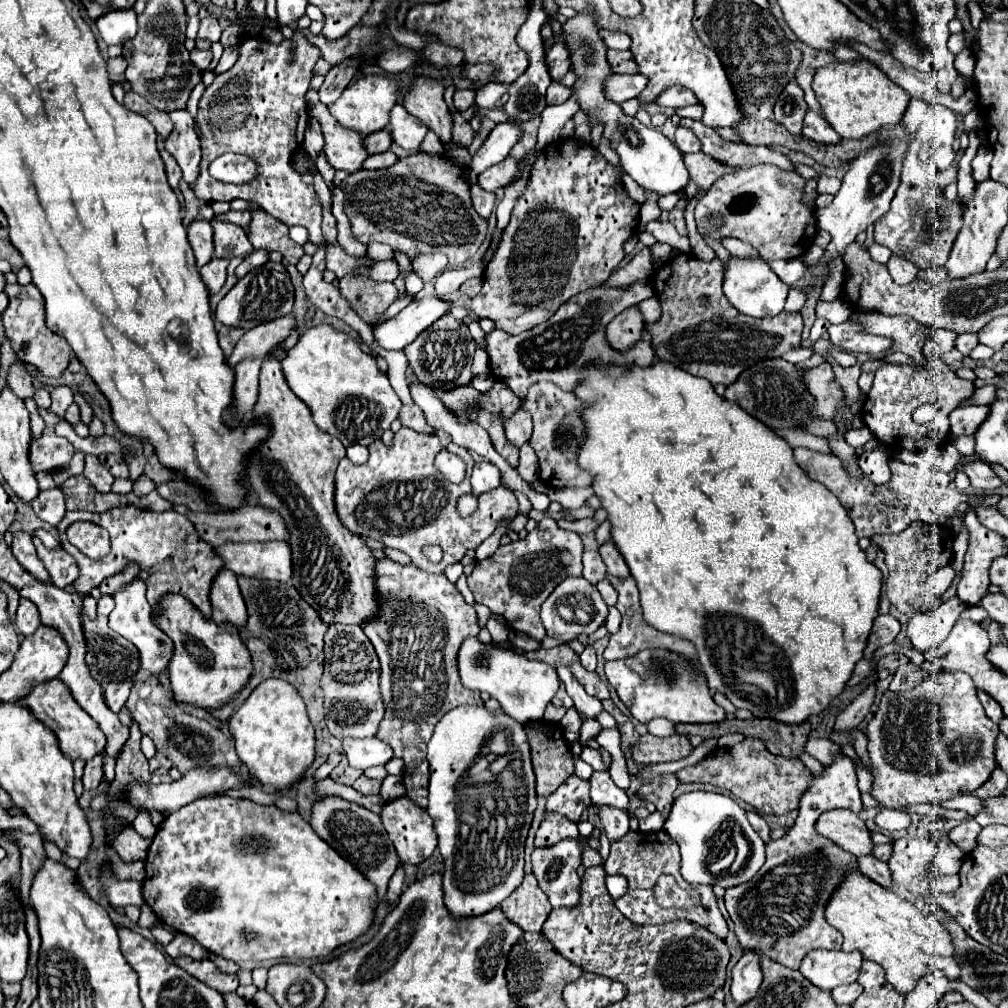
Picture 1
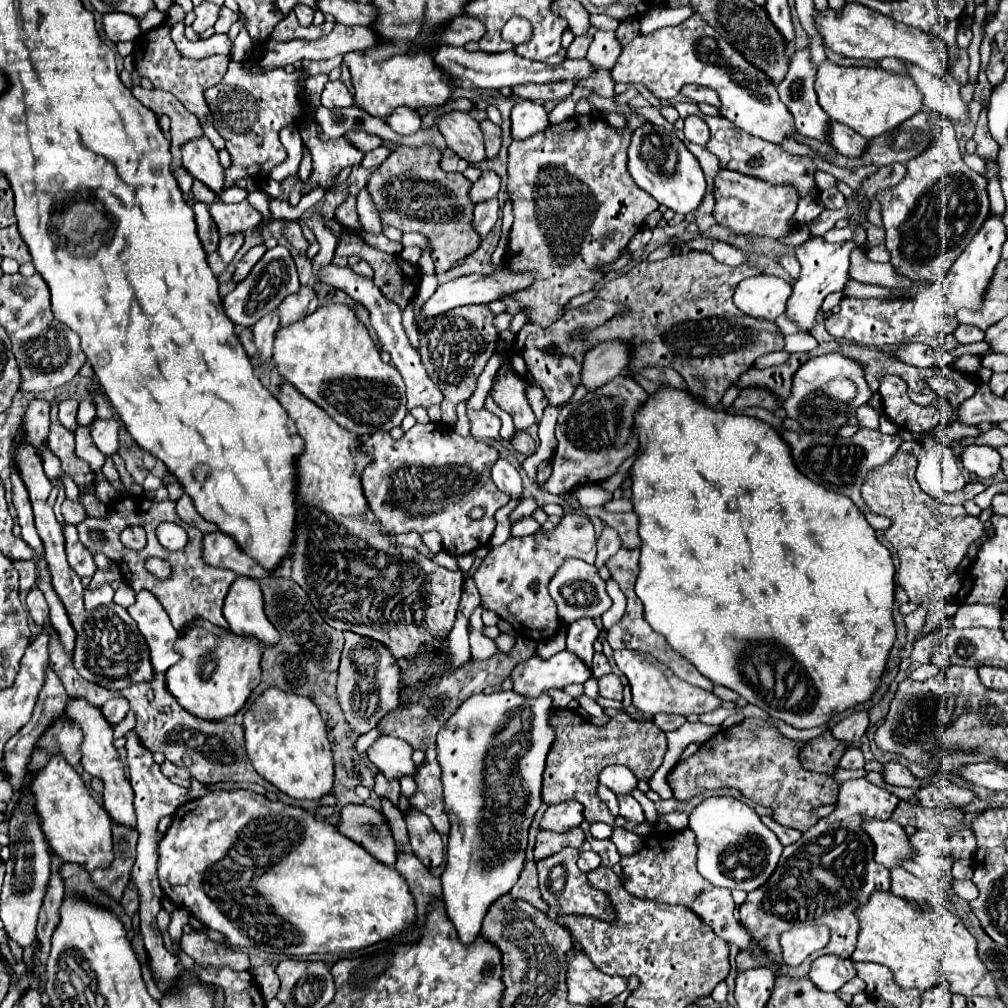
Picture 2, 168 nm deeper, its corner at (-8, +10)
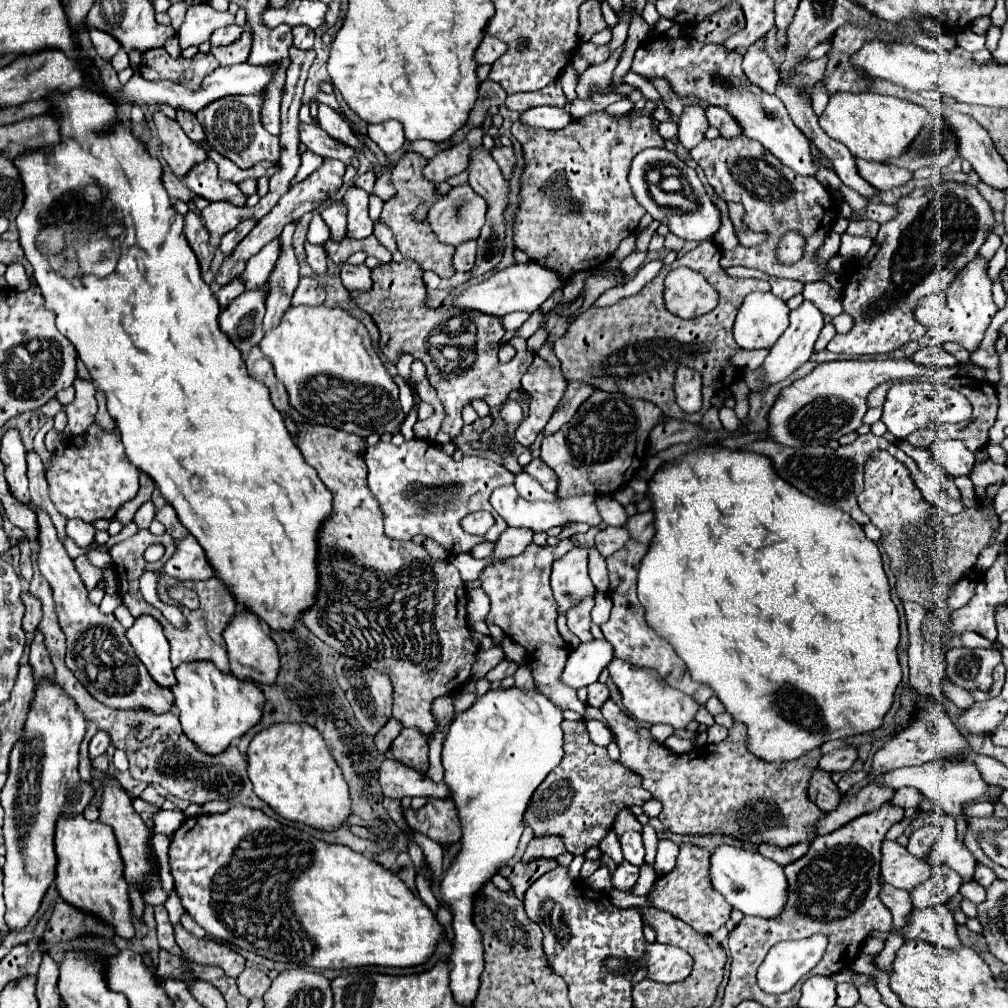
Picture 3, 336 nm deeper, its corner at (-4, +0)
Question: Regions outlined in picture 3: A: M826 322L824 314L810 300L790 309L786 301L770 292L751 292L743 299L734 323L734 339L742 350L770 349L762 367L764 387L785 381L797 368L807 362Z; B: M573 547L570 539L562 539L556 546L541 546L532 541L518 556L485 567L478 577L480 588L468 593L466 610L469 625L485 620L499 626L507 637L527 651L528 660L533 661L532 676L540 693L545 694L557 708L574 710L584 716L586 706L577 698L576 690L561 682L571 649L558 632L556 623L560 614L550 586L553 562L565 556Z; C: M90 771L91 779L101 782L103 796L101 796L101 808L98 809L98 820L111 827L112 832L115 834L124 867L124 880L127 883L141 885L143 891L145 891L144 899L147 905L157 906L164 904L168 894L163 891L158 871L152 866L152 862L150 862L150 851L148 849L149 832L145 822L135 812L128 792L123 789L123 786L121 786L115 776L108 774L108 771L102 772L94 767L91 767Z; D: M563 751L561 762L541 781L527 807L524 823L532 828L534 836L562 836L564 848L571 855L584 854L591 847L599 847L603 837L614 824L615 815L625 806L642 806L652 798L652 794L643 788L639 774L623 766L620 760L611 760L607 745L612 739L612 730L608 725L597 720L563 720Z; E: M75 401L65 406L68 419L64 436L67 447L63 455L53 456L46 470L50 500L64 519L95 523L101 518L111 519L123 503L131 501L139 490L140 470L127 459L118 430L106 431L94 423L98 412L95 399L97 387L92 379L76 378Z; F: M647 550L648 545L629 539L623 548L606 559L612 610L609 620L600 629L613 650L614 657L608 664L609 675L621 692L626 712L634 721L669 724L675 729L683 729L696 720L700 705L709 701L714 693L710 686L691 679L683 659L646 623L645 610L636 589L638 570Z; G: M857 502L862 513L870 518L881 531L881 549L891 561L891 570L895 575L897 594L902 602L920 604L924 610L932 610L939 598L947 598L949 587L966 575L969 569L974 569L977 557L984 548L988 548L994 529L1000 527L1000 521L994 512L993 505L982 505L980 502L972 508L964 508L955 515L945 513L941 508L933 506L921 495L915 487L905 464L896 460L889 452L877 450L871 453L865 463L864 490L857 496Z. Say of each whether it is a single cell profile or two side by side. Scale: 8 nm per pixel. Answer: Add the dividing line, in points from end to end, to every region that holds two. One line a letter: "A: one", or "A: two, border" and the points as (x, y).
A: two, border (790, 309), (788, 325), (769, 348)
B: two, border (480, 587), (489, 602), (485, 619)
C: one
D: two, border (583, 720), (584, 728), (590, 738), (595, 743), (605, 747)
E: two, border (94, 423), (82, 433), (71, 436), (67, 440)
F: two, border (613, 657), (618, 657), (631, 664), (651, 669), (668, 685), (687, 693), (699, 705)
G: one

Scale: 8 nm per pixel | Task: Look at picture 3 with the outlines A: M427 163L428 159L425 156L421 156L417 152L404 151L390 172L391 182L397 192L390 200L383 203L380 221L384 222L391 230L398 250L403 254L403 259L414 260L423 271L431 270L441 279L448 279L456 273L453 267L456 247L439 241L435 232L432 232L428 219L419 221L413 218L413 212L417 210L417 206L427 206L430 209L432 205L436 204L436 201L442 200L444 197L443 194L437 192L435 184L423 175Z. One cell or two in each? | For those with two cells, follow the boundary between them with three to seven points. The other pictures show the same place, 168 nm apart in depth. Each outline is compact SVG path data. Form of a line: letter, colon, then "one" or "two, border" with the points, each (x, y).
A: one

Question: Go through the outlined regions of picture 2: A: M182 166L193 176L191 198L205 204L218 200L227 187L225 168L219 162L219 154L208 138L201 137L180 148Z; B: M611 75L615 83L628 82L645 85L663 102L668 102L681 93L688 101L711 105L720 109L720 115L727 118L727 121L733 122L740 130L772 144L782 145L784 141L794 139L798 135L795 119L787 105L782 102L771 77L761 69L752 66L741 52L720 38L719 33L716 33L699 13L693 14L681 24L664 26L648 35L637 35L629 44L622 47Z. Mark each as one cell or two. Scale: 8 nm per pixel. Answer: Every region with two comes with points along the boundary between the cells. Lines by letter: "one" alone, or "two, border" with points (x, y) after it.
A: two, border (194, 179), (199, 179), (217, 195)
B: two, border (680, 92), (686, 84), (710, 87), (719, 98), (720, 108)

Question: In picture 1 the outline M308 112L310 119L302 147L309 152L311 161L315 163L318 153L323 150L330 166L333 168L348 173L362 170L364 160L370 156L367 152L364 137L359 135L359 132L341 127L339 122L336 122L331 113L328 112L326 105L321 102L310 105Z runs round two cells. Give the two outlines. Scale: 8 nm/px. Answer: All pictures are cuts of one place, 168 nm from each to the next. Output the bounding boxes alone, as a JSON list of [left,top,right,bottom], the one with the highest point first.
[[308,102,370,173],[302,117,324,163]]

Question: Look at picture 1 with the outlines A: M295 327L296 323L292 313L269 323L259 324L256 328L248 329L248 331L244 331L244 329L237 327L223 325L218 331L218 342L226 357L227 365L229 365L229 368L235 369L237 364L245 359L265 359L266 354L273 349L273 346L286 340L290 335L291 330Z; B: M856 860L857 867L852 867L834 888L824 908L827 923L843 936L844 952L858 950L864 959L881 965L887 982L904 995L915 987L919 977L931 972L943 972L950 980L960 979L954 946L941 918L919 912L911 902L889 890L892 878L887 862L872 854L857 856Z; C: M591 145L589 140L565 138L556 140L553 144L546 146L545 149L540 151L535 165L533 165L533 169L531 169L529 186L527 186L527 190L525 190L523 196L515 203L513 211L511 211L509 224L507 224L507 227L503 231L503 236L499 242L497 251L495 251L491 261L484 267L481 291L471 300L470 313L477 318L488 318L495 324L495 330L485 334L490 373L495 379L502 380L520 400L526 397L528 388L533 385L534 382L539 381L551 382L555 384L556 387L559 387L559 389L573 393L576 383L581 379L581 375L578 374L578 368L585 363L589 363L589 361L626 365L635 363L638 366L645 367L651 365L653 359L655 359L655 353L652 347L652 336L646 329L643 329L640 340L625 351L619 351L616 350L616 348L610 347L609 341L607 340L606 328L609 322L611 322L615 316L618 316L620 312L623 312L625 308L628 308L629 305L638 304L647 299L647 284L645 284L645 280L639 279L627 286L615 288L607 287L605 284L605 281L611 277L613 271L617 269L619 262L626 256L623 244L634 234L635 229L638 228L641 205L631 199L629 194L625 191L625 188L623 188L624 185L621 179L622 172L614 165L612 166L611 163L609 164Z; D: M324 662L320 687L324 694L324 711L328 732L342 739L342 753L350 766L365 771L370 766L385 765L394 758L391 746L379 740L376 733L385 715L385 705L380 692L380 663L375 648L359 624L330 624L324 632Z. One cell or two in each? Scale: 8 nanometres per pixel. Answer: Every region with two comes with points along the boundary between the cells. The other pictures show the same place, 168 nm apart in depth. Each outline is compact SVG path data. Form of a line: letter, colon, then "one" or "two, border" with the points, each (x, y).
A: two, border (244, 331), (234, 345), (232, 352), (226, 357)
B: two, border (857, 867), (876, 883), (885, 885), (888, 888)
C: two, border (604, 283), (597, 283), (569, 297), (547, 319), (526, 331), (512, 334), (495, 328)
D: two, border (375, 736), (346, 736), (341, 738)

